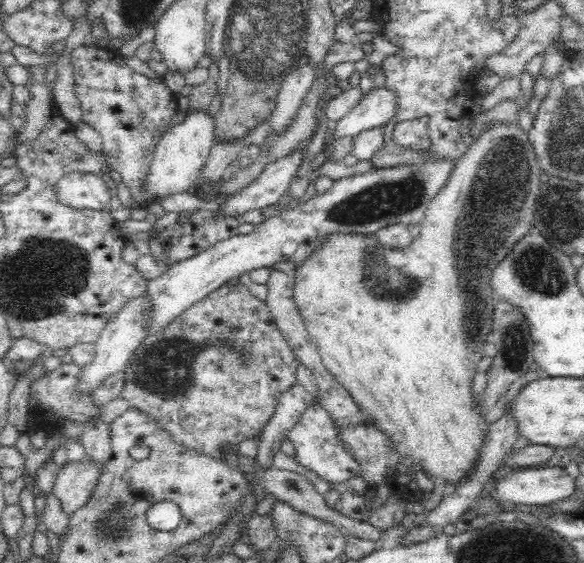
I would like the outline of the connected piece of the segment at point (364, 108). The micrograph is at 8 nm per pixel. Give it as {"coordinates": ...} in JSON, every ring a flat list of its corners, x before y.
{"coordinates":[[384,88,372,90,365,94,360,103,346,116,332,122,332,138,358,136,369,128,382,126,398,108,398,97,392,91]]}

